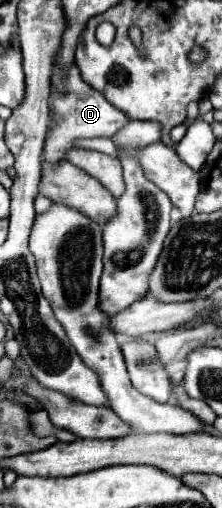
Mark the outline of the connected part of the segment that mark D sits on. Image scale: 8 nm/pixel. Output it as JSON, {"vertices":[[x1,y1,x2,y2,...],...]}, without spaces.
{"vertices":[[73,63,69,71,53,65,51,73,51,111,57,115,57,123,49,129,43,159,51,165,59,165,67,161,67,153,75,147,77,139,93,139,93,137,111,137,117,129,121,129,129,119,115,109,101,93,97,93,91,85,79,79,79,67]]}

